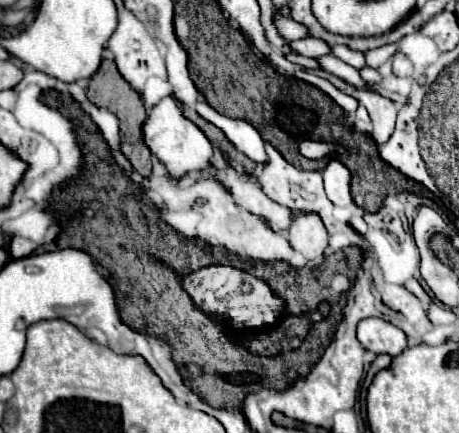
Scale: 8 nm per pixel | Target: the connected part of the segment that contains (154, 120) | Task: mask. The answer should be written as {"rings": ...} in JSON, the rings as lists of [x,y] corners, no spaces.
{"rings":[[[163,98],[157,106],[153,106],[153,110],[149,112],[145,124],[143,124],[143,140],[147,144],[147,148],[151,150],[151,154],[155,154],[159,158],[159,162],[167,168],[167,174],[171,180],[181,180],[185,178],[189,172],[207,172],[213,176],[211,172],[211,156],[213,156],[213,146],[211,142],[205,138],[205,134],[191,122],[183,116],[181,108],[179,108],[179,102],[175,98]]]}

